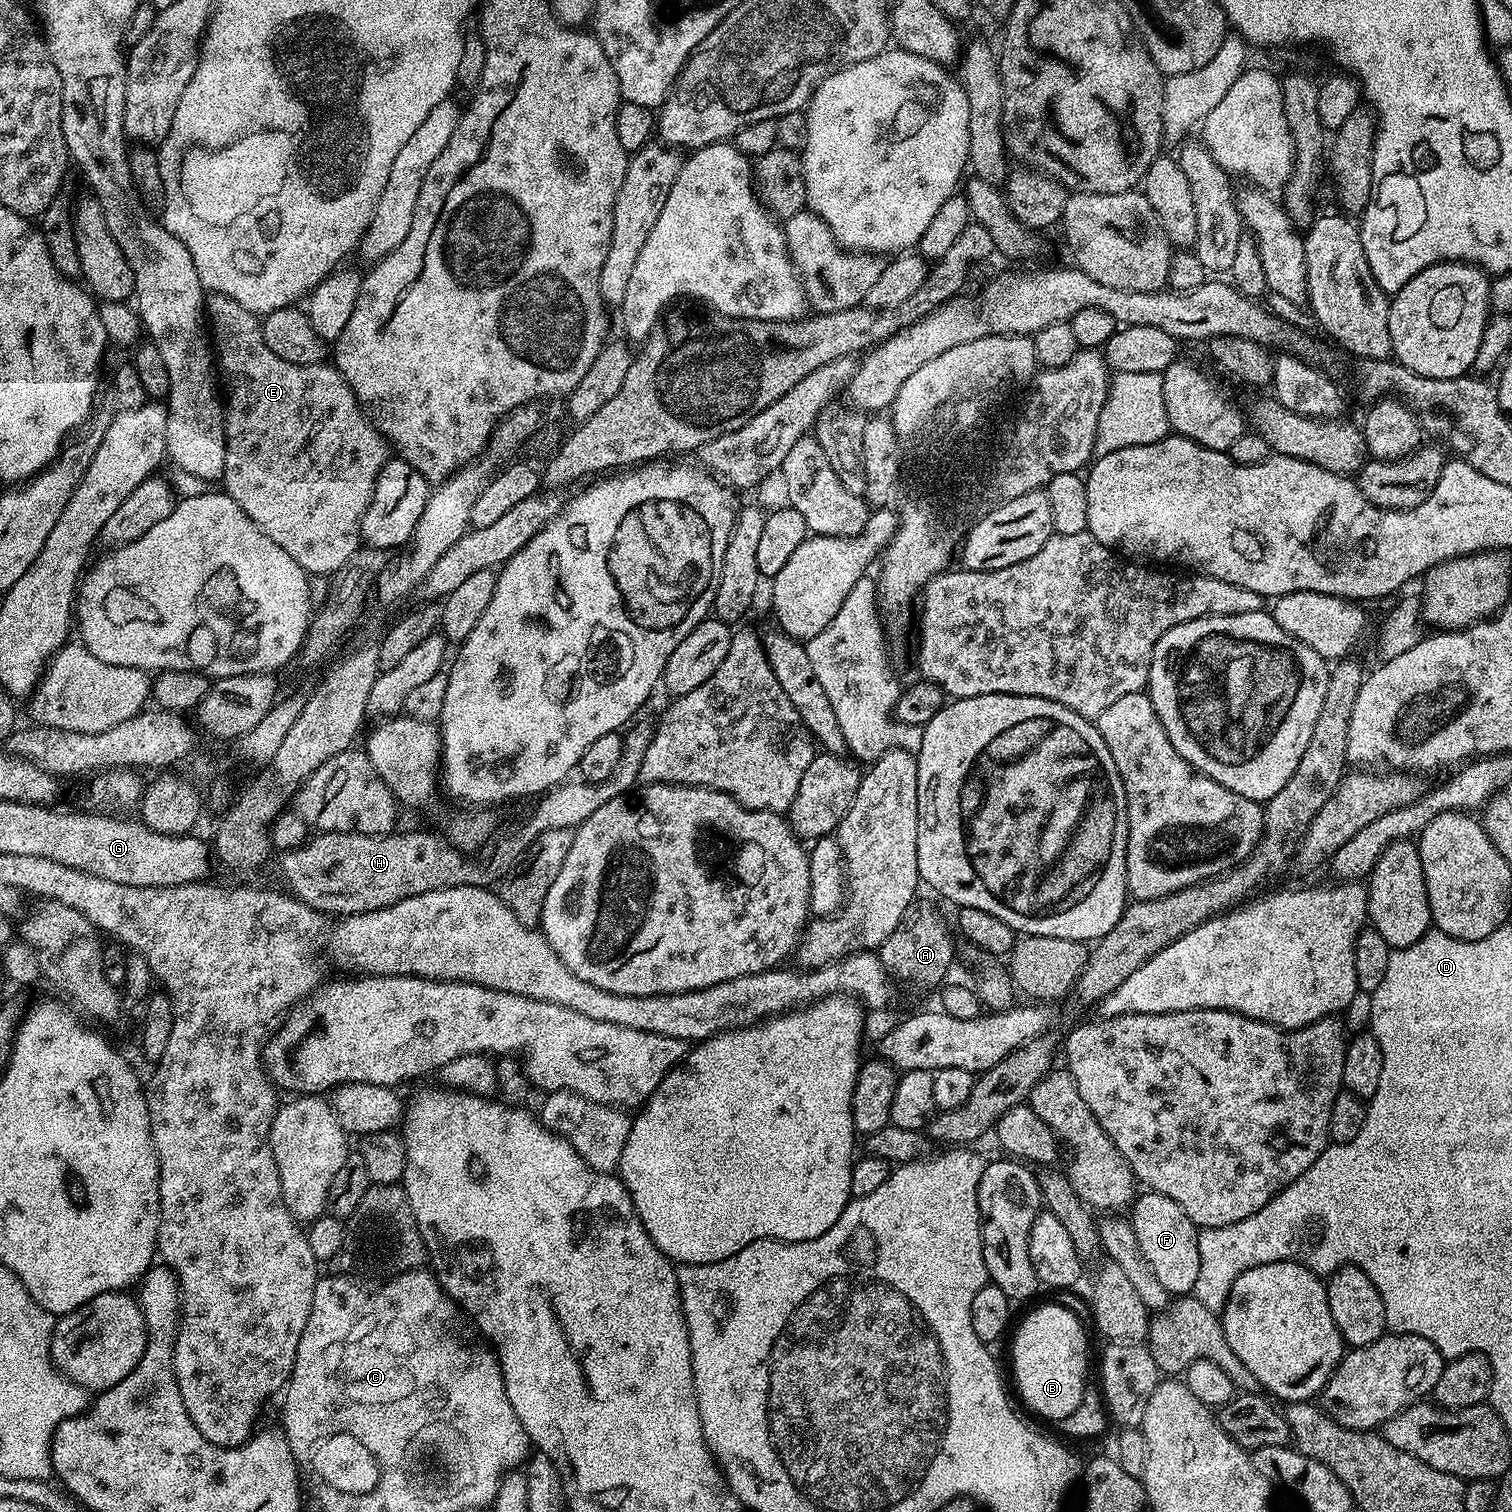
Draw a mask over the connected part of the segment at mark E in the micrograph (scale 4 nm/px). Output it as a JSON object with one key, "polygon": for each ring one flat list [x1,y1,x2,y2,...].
{"polygon":[[209,295,206,300,206,324,210,329,210,340,214,345,214,360,218,365,219,375,222,377,222,384,228,387,226,392,226,407,224,409,224,437,226,438,226,462,224,463,224,474,222,477,223,491,227,492,242,510,260,527,270,538,270,542,278,542,294,562,305,572,316,578,331,577,342,566,346,566,350,554,359,552,362,547,360,539,360,519,366,514,366,506,370,506,370,498,374,494,374,486,382,466,390,458,390,445,383,434,376,429,367,416,360,411,360,404,356,396,350,390,350,386,344,380,344,376,335,366,328,362,319,364,295,364,286,362,270,350,264,341,264,329,257,313,246,310,234,302,229,296]]}

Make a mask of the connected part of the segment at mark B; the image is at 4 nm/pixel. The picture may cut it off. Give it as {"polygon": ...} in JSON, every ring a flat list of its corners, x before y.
{"polygon":[[1044,1304,1041,1308,1026,1313,1012,1340,1012,1372,1016,1375,1016,1388,1030,1411,1037,1412,1042,1419,1052,1422,1066,1418,1066,1414,1070,1414,1077,1408,1078,1402,1082,1402,1084,1387,1090,1382,1088,1336,1084,1333,1079,1318,1060,1304]]}

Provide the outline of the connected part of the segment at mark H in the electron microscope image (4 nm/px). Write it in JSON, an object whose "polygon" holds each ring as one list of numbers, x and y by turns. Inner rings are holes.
{"polygon":[[637,719,623,733,622,758,618,758,618,766,614,768,614,774,597,784,579,782,565,782,557,784,548,792,543,793,535,801,536,809,525,818,521,824,513,828,499,829,498,834,491,837,490,842,485,843,479,849,478,854,469,854,448,843,443,835,435,836,432,832,400,832,393,831,386,836,371,836,370,834,358,834,357,832,321,832,313,835,311,839,300,847,289,852,279,853,280,876,285,880,287,891,304,904,309,904,321,914,327,914,332,918,353,916,359,912,378,910,382,906,394,906,394,902,402,902,402,898,414,898,414,894,426,894,430,890,446,890,454,886,478,886,488,888,492,883,503,881,519,865,524,858,524,852,538,838,538,834,544,834,546,830,560,830,562,828,579,828,598,806,606,806,614,798,625,795,637,787,640,780,642,758,646,756,646,746,650,744,653,721]]}

